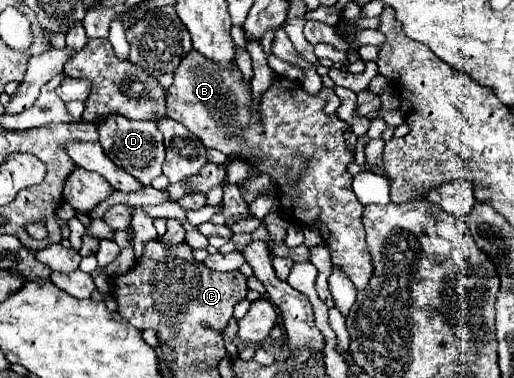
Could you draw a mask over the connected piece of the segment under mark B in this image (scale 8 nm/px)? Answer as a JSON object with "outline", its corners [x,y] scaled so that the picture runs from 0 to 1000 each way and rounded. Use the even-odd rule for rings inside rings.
{"outline":[[[375,132],[352,159],[352,169],[340,185],[340,212],[329,228],[329,254],[325,254],[325,286],[329,286],[329,312],[352,323],[364,333],[395,381],[399,392],[418,392],[434,402],[438,413],[465,407],[473,423],[496,429],[492,460],[516,455],[539,476],[539,513],[551,545],[551,561],[593,598],[613,598],[628,635],[640,646],[644,661],[644,698],[660,709],[663,720],[675,725],[675,735],[695,757],[702,772],[722,725],[726,725],[726,698],[722,677],[710,656],[710,608],[702,593],[702,566],[706,566],[706,540],[695,529],[695,519],[683,503],[687,466],[675,455],[675,434],[687,418],[687,402],[671,392],[671,376],[663,370],[675,323],[660,317],[652,307],[652,291],[660,280],[660,259],[644,233],[628,233],[617,254],[597,249],[582,222],[566,228],[562,206],[535,201],[531,222],[508,259],[508,323],[500,323],[488,302],[488,233],[469,217],[469,190],[430,190],[418,169],[407,169],[395,148],[383,148]]]}

